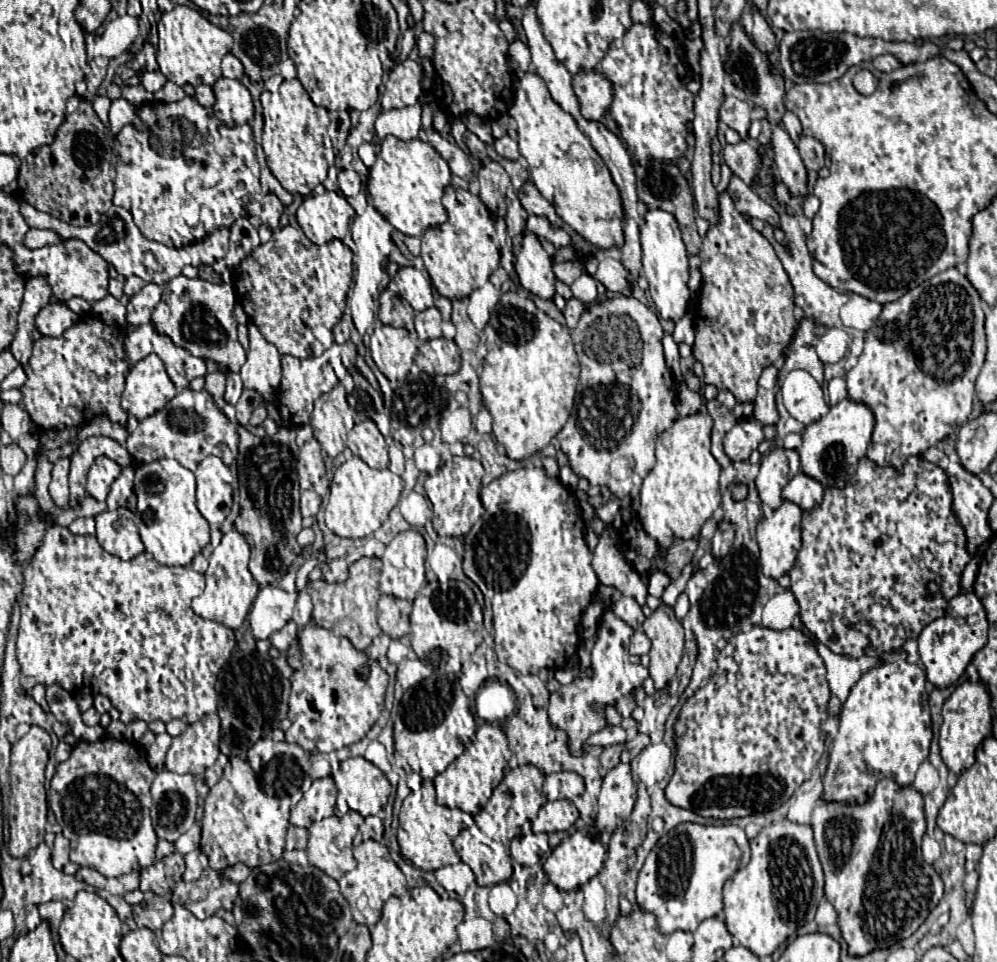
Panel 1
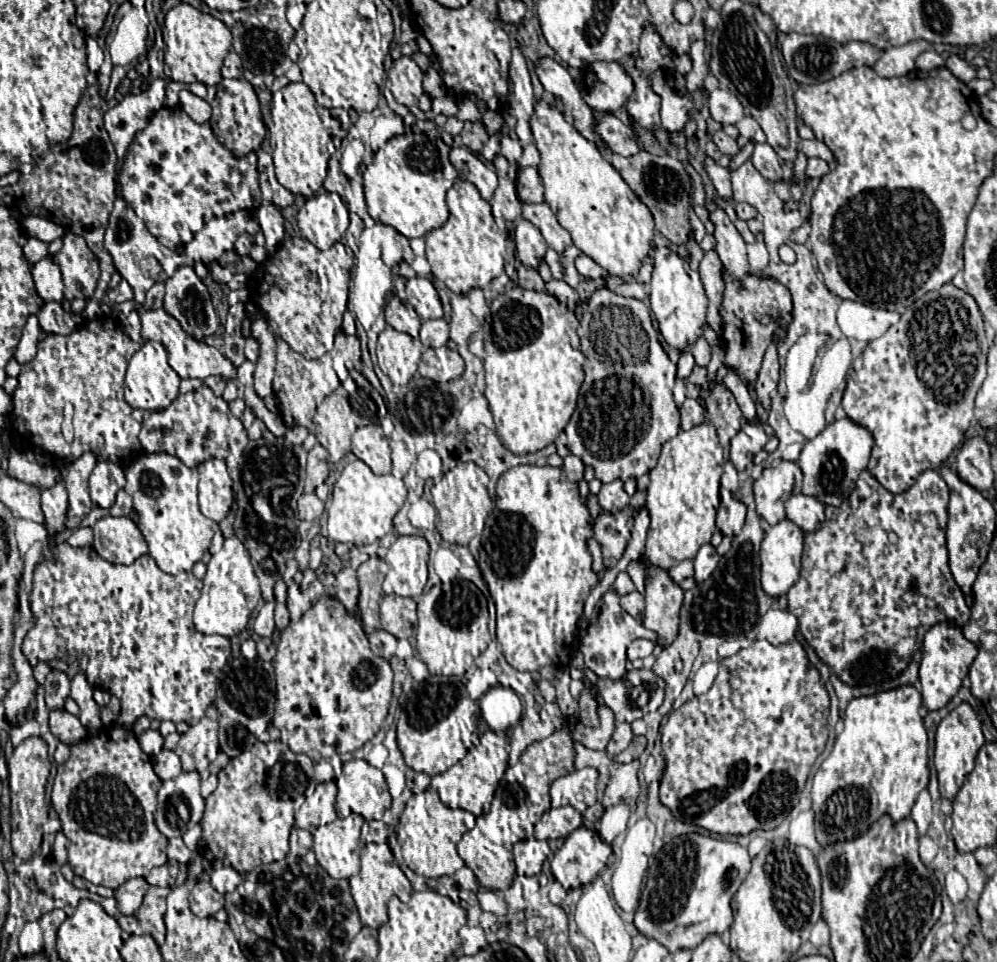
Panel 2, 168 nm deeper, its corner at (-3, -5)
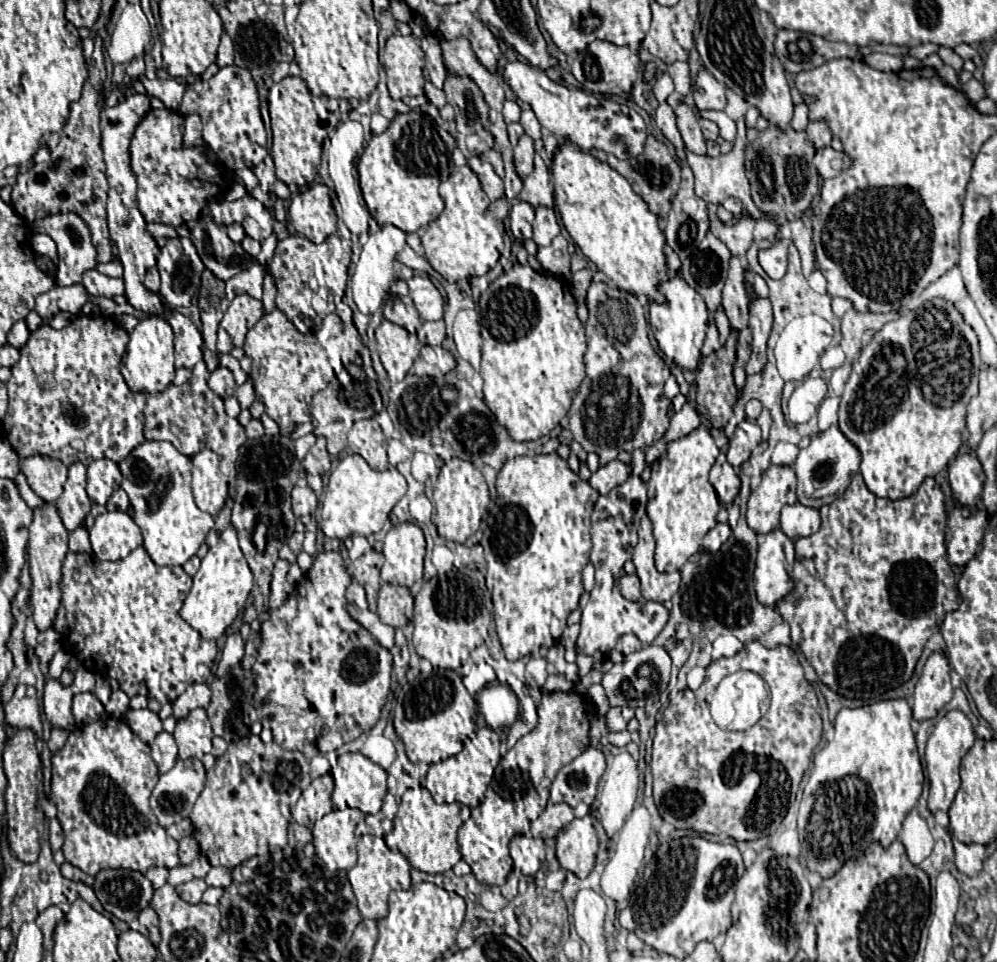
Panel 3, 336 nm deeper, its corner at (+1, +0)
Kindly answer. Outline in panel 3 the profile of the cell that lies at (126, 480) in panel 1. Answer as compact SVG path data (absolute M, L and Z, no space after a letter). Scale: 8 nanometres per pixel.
M117 489L107 501L109 511L127 511L127 507L129 507L129 497L123 489Z

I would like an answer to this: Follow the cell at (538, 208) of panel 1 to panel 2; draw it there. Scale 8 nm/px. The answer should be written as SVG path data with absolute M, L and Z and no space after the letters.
M523 168L517 172L517 194L519 194L519 200L525 204L543 204L545 202L537 168Z

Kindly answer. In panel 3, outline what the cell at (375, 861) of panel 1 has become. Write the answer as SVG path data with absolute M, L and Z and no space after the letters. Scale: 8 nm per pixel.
M363 835L357 845L359 861L357 865L349 871L349 881L353 887L353 893L357 897L357 905L361 911L363 919L383 919L387 917L387 897L389 891L393 889L409 889L411 887L411 877L409 877L409 861L401 853L393 853L381 837L373 835Z

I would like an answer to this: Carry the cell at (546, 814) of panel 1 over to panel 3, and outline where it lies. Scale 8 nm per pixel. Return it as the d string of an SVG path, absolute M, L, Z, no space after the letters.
M547 803L543 813L531 823L531 833L533 837L539 839L549 839L555 837L559 829L563 829L569 821L573 821L573 809L565 803Z

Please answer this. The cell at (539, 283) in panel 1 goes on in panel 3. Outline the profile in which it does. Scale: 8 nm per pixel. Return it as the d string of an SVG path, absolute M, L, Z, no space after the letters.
M515 201L511 205L511 211L509 211L509 219L511 219L511 231L517 239L531 239L533 233L531 233L531 223L535 219L535 209L525 203L525 201Z

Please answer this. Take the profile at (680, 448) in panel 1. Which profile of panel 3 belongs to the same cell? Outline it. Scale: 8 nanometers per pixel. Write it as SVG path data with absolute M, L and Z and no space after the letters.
M701 425L693 433L671 441L665 455L653 465L649 479L647 515L653 523L653 537L657 541L655 565L661 573L679 571L687 559L701 549L707 531L717 525L715 517L721 509L721 503L713 485L709 483L709 469L717 455L719 449L711 433Z

